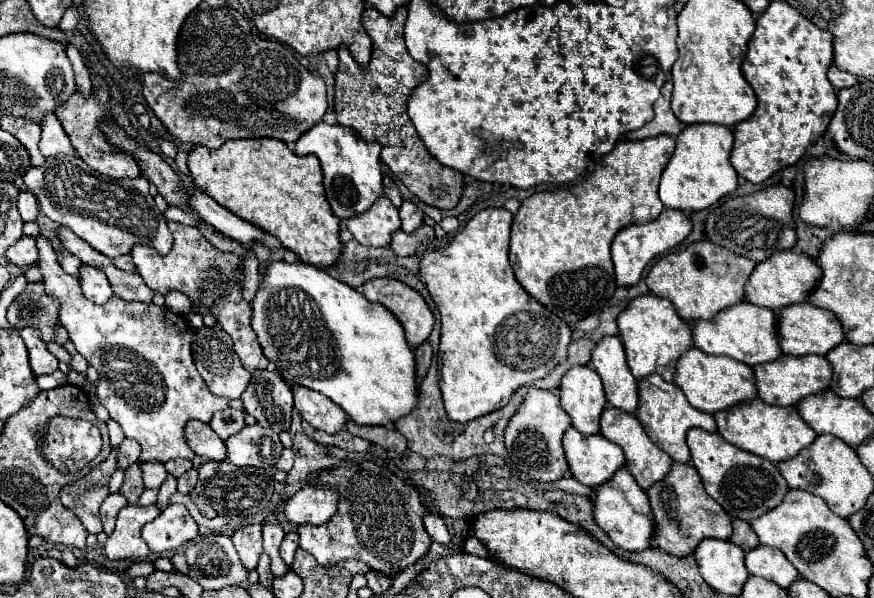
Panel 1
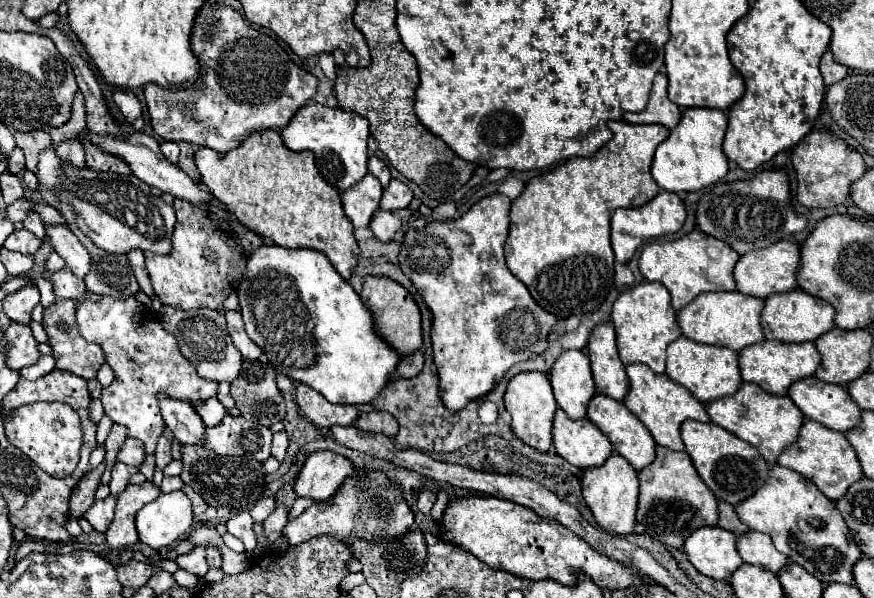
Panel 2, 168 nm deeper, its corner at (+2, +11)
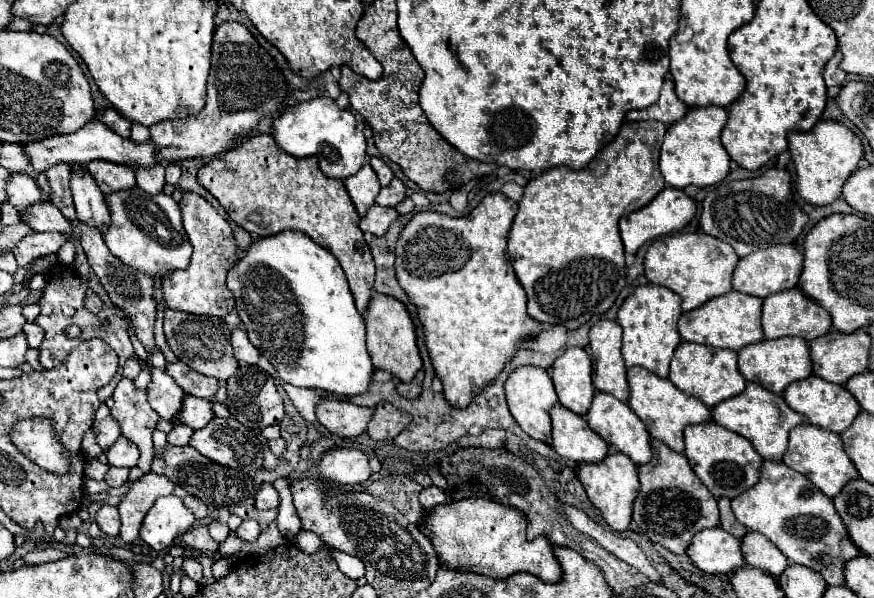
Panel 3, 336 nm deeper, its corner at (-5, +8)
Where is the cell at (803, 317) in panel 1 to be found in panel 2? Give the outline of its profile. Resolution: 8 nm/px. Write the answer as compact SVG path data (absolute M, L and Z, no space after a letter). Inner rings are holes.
M801 289L789 291L789 293L777 293L765 299L765 309L761 315L761 323L765 329L767 339L775 339L781 343L805 343L815 341L827 331L831 331L833 325L833 307L825 303L823 299L817 299Z

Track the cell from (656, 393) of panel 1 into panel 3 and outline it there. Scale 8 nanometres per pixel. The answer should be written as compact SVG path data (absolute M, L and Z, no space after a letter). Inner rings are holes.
M642 366L628 368L628 386L630 386L630 398L628 406L638 414L638 418L646 424L646 430L652 438L662 440L666 446L670 446L674 452L684 450L684 428L688 424L702 424L708 422L710 410L692 396L686 396L680 392L668 378L658 378L650 370L644 370Z

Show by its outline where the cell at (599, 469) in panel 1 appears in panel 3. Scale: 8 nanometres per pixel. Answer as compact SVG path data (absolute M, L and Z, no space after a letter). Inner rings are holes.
M554 404L548 412L552 420L552 448L562 458L582 464L600 462L608 454L608 444L590 430L584 416L578 416L560 404Z

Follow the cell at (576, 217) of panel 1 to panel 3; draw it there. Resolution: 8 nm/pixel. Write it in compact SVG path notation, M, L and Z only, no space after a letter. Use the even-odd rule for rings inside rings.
M624 122L614 142L602 148L586 168L570 170L568 166L556 166L524 186L524 196L518 202L518 214L508 234L508 254L516 278L526 290L528 314L534 320L576 330L614 304L626 284L624 246L618 232L618 220L628 212L644 208L664 190L666 182L658 168L658 152L664 134L666 124L662 122Z

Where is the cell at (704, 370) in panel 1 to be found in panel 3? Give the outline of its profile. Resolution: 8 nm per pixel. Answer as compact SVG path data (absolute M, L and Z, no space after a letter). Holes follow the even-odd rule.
M680 342L678 344L678 348L674 352L674 358L670 362L670 376L668 378L678 390L698 398L708 408L714 408L722 400L740 394L744 390L744 386L746 386L746 380L738 370L734 350L712 348L712 346L690 344L690 342Z

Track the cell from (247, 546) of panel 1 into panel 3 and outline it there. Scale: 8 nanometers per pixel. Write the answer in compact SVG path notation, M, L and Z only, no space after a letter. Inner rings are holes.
M244 520L236 530L236 534L246 542L254 542L260 536L260 532L262 530L260 530L260 524L256 520Z

